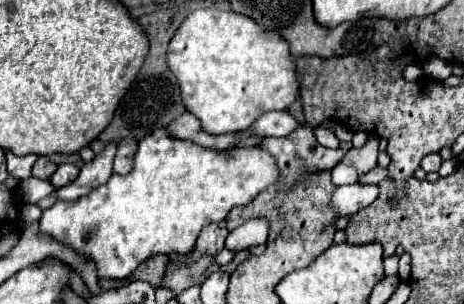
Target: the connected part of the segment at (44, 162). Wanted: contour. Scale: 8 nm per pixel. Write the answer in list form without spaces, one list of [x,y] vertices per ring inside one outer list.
[[[39,157],[33,165],[33,177],[39,177],[39,179],[49,179],[53,173],[55,173],[57,165],[53,161],[49,161],[47,157]]]

